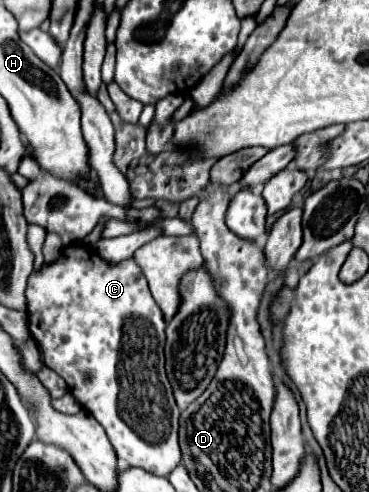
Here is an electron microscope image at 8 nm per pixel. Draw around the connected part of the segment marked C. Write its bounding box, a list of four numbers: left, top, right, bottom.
[26,244,180,476]

